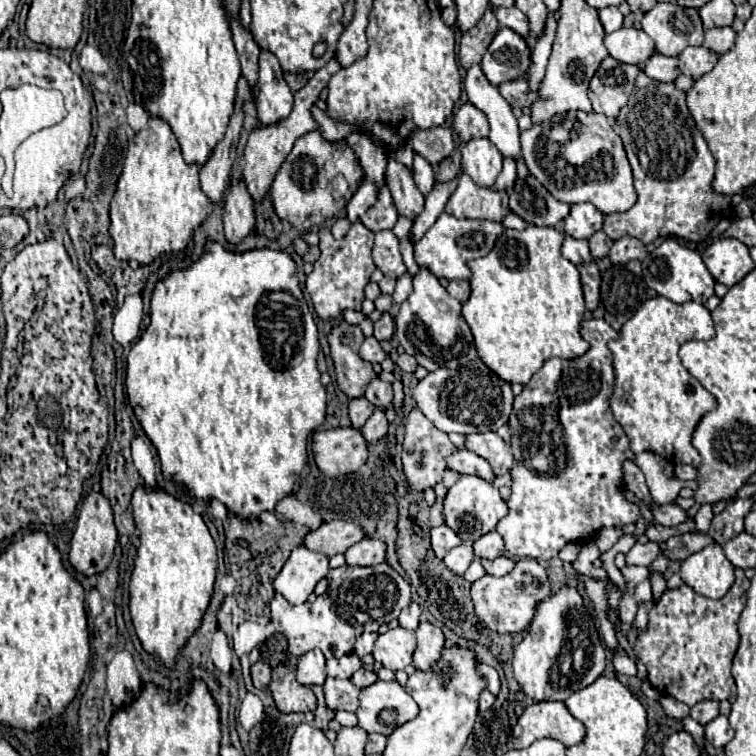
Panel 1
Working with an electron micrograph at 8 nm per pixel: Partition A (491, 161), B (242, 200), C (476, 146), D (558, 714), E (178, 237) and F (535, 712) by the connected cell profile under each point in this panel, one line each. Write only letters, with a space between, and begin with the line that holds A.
A C
B
D F
E

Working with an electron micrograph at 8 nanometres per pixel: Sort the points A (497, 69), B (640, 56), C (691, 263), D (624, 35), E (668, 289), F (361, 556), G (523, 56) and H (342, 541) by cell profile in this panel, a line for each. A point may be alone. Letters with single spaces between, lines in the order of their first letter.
A G
B D
C E
F
H

